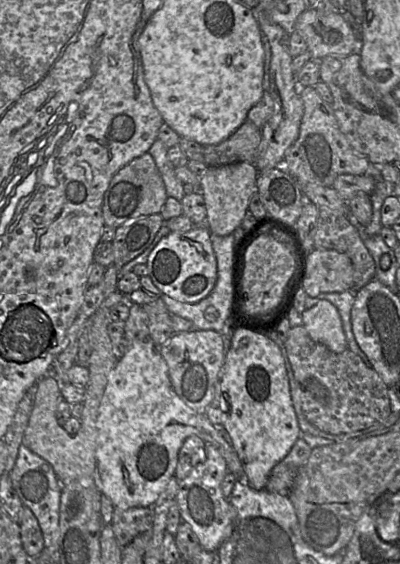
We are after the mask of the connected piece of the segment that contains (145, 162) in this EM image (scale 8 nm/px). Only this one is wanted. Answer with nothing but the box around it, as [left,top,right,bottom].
[103,152,167,228]

